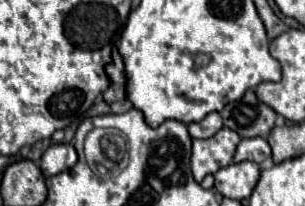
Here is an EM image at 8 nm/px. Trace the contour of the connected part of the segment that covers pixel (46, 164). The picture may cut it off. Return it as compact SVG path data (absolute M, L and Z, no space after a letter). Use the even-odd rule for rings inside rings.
M54 144L44 152L40 160L40 170L44 172L44 176L54 176L72 168L76 160L78 156L72 144Z

